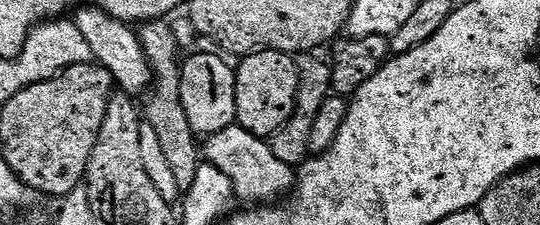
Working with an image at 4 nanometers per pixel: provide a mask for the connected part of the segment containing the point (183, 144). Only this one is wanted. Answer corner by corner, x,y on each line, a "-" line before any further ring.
168,19
151,20
140,25
139,35
143,54
147,54
147,62
153,68
153,83
147,93
149,101
143,104
143,120
151,126
151,130
155,130
163,155
171,165
175,186
179,186
179,190
184,194
189,192
191,185
195,183
195,174
203,162
203,152
199,147
199,137
191,130
191,122
187,122
187,110
183,110
177,39

